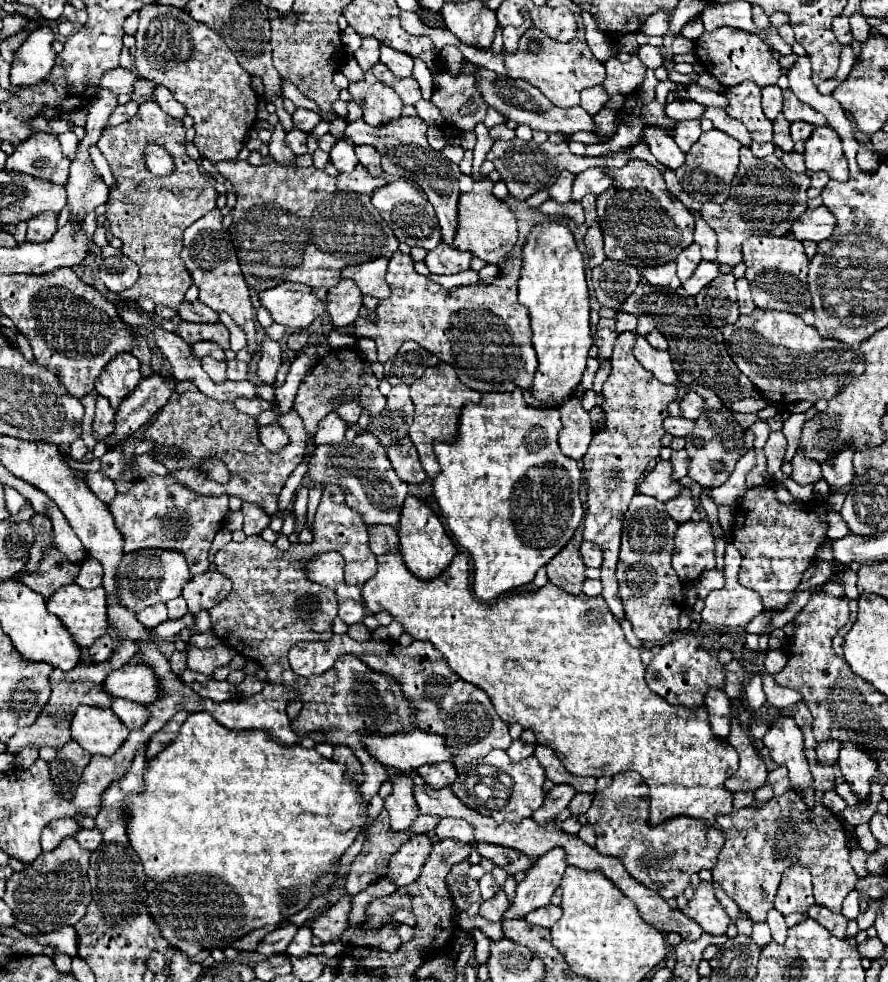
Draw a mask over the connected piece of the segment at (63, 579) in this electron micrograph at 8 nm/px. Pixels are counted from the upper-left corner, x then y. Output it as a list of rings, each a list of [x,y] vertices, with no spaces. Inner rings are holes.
[[[51,543],[51,549],[45,553],[45,563],[41,563],[41,571],[37,575],[29,575],[29,579],[25,579],[25,585],[41,593],[43,597],[49,597],[59,587],[73,583],[77,573],[79,567],[71,563],[65,555],[61,555]]]

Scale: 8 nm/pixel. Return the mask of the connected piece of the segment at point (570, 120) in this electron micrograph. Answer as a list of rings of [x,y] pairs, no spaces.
[[[477,67],[475,71],[477,77],[477,89],[481,91],[483,101],[499,111],[507,121],[515,121],[517,125],[529,125],[533,131],[543,131],[543,133],[553,133],[559,131],[563,135],[571,135],[575,131],[593,131],[595,123],[593,117],[581,109],[581,107],[571,107],[571,109],[561,109],[555,107],[537,87],[531,83],[525,83],[523,79],[511,79],[507,75],[499,75],[495,71],[489,71],[487,67]]]

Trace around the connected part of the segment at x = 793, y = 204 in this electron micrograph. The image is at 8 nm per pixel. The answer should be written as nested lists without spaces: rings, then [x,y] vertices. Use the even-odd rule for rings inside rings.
[[[741,147],[741,163],[733,177],[731,195],[723,205],[705,203],[701,207],[701,217],[711,225],[719,237],[717,261],[725,265],[741,263],[741,245],[751,235],[787,235],[793,221],[799,219],[807,209],[807,187],[809,173],[793,173],[777,159],[767,155],[763,159],[755,157],[749,147]]]

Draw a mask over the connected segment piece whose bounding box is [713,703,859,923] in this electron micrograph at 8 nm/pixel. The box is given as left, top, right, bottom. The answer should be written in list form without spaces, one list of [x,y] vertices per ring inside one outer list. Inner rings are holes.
[[[801,703],[801,707],[793,707],[793,711],[781,713],[793,717],[803,731],[805,757],[815,785],[815,805],[807,807],[803,795],[797,793],[797,789],[789,787],[785,795],[771,797],[761,807],[743,807],[729,815],[717,817],[717,823],[725,835],[725,843],[717,857],[717,865],[713,867],[713,879],[739,905],[739,911],[751,917],[753,923],[763,923],[767,911],[773,909],[773,899],[781,883],[781,875],[791,865],[801,865],[811,871],[815,903],[827,907],[833,913],[841,911],[845,895],[855,889],[855,883],[859,881],[857,873],[849,865],[849,843],[845,837],[843,821],[823,805],[825,791],[835,789],[837,783],[833,765],[821,765],[817,761],[817,741],[811,731],[809,709]]]

